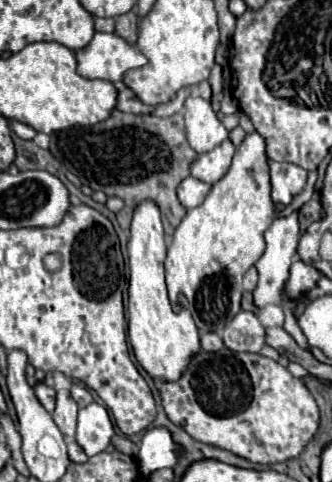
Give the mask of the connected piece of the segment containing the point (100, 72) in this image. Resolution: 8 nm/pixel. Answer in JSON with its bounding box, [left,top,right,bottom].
[77,32,147,80]

